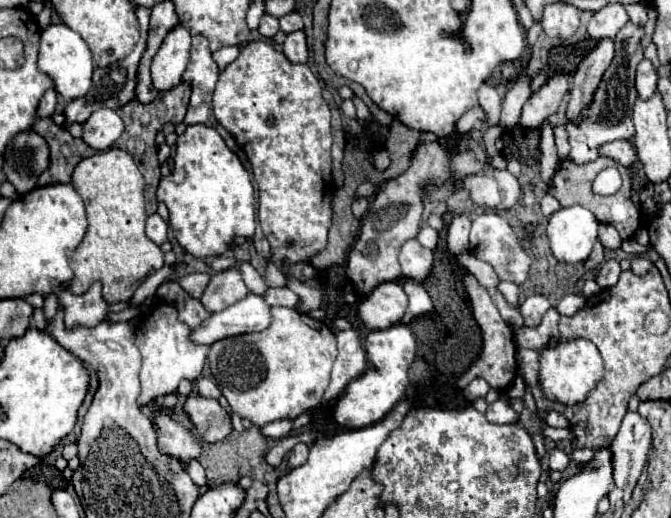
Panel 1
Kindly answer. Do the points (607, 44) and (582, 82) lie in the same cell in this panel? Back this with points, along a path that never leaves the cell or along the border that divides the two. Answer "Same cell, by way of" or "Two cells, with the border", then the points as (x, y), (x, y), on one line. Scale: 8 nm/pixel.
Same cell, by way of (581, 72)

